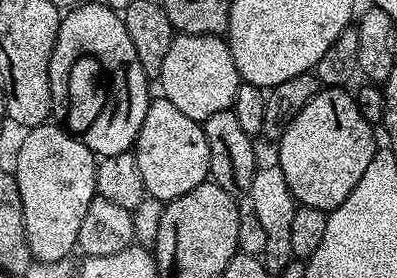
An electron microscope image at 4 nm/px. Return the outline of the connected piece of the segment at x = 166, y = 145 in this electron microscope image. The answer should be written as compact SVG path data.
M162 95L156 96L145 111L145 123L141 123L141 131L135 140L133 152L137 159L137 167L141 167L141 179L146 196L156 197L165 203L193 191L193 187L208 180L211 171L209 143L205 139L202 124L189 119L189 115L185 115L178 107L173 107L173 103L169 103Z

